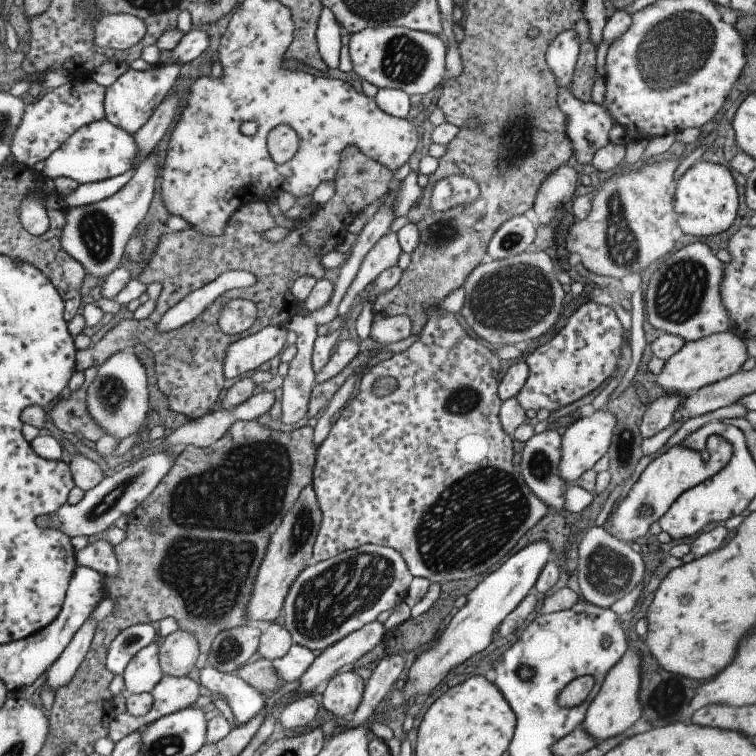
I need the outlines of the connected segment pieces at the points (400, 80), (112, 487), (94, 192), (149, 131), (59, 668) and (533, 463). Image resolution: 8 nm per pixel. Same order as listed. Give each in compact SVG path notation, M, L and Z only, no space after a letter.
M371 27L352 35L349 43L353 71L378 89L428 94L445 80L445 40L442 36L403 27Z
M163 448L154 450L152 454L143 454L128 464L123 464L122 470L106 474L104 480L84 494L78 504L66 503L58 510L58 514L38 516L38 527L58 528L70 539L76 536L93 536L104 532L111 524L116 523L121 516L129 517L138 506L157 488L157 485L166 478L174 460Z
M131 169L125 174L104 181L79 185L72 194L62 197L65 201L64 205L85 206L110 198L132 180L133 174L134 171Z
M176 93L170 94L163 102L154 110L154 114L150 116L150 120L142 126L141 130L138 130L134 134L134 140L137 143L137 154L135 162L144 160L148 154L155 152L158 143L162 140L162 137L168 132L174 116L176 116L180 102L180 96Z
M91 616L82 623L62 655L48 668L46 682L43 686L56 693L62 686L66 686L70 682L87 657L96 626L98 626L98 621L92 619Z
M545 430L540 434L534 434L528 440L522 450L522 459L520 463L520 475L525 484L549 509L554 508L558 512L564 512L565 493L568 489L566 482L562 482L558 474L558 464L560 464L560 454L562 454L561 435L556 430Z

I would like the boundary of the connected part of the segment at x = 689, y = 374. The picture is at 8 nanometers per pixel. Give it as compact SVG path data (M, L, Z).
M730 329L722 333L712 334L710 337L698 341L685 342L684 346L666 360L656 383L670 394L678 394L686 399L692 393L704 386L729 378L741 371L742 365L748 359L747 344Z

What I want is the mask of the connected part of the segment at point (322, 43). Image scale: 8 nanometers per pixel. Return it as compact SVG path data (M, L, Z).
M322 6L322 13L316 32L319 56L328 66L328 69L339 68L340 51L342 46L342 30L338 25L332 10L328 6Z

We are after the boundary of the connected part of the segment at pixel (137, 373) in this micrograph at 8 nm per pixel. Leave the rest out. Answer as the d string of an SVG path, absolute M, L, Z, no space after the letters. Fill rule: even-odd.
M131 349L116 352L106 362L98 367L98 374L88 388L88 412L106 430L106 435L114 436L121 442L127 436L132 436L144 424L148 411L151 410L146 368L140 358Z

